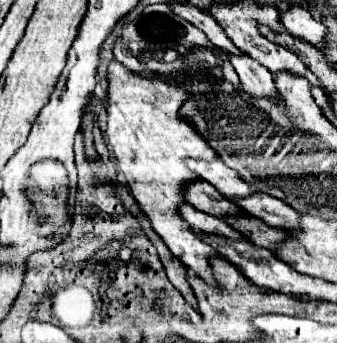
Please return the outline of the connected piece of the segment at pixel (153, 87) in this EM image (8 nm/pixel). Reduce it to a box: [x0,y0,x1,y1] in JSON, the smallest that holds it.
[103,61,219,285]

